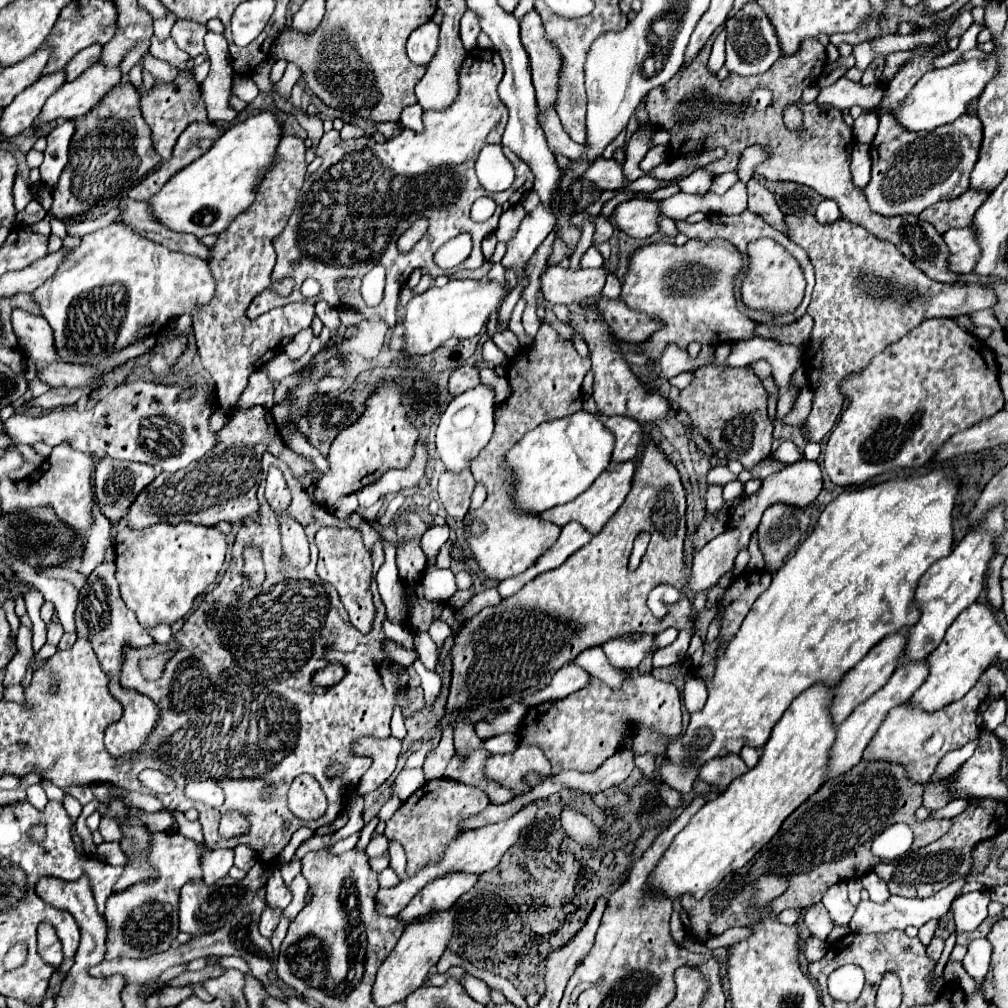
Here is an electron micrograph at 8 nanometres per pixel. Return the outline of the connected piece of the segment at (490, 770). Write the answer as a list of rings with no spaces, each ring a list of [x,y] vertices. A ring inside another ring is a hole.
[[[519,744],[512,754],[492,754],[486,760],[484,772],[488,780],[494,780],[520,796],[530,790],[530,786],[524,782],[524,776],[528,772],[550,776],[552,768],[540,748]]]

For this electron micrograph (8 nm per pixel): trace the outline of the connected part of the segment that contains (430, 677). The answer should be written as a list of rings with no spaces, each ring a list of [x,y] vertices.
[[[419,658],[415,660],[413,667],[421,678],[421,687],[427,707],[431,707],[440,692],[441,680],[434,671],[426,670]]]

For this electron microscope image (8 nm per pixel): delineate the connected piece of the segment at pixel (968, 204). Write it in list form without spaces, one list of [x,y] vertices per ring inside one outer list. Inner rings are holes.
[[[966,190],[956,200],[942,200],[926,208],[920,214],[920,220],[930,222],[938,234],[948,232],[948,228],[966,228],[970,226],[974,212],[980,208],[980,204],[984,204],[986,198],[986,192]]]

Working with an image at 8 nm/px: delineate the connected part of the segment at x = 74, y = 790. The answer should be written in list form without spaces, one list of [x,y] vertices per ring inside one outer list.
[[[68,786],[68,788],[64,788],[64,792],[76,800],[80,800],[82,804],[88,804],[94,798],[90,792],[90,786]]]

